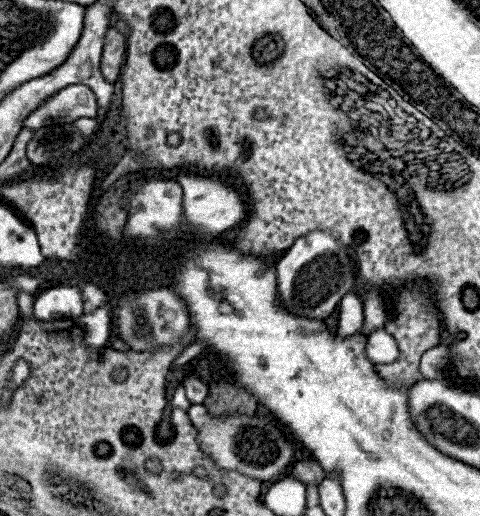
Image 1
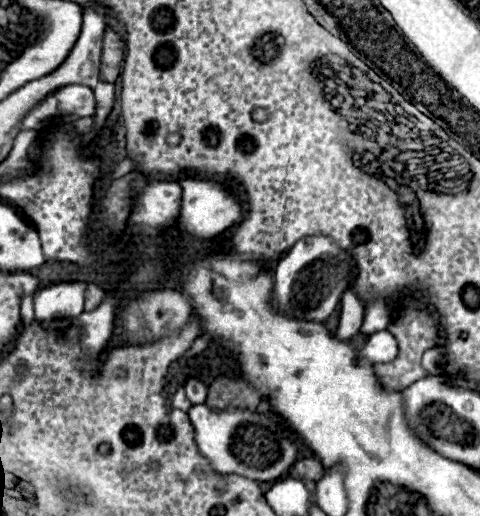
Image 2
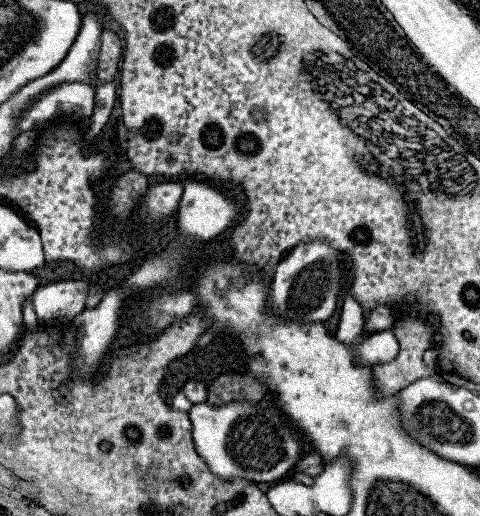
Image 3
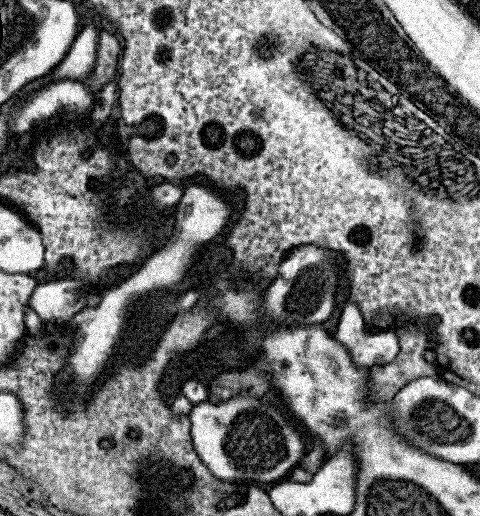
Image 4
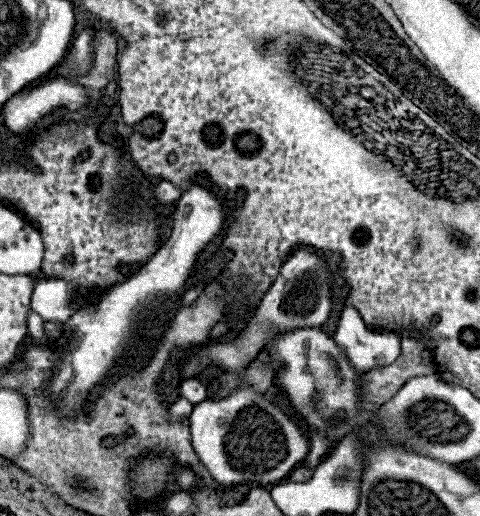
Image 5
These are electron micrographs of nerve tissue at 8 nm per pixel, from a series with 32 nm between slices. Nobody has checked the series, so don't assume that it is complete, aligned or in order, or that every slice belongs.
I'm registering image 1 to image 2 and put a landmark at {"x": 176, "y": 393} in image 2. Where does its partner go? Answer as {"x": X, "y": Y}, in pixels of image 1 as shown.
{"x": 176, "y": 393}

